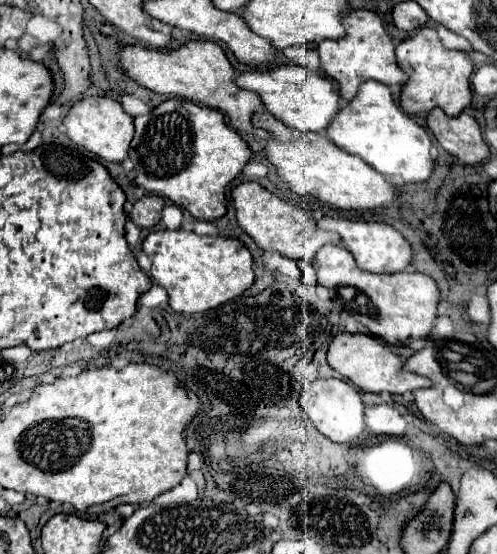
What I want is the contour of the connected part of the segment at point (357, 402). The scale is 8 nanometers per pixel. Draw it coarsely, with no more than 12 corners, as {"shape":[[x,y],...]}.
{"shape":[[337,378],[303,388],[299,402],[333,442],[365,434],[361,394]]}

